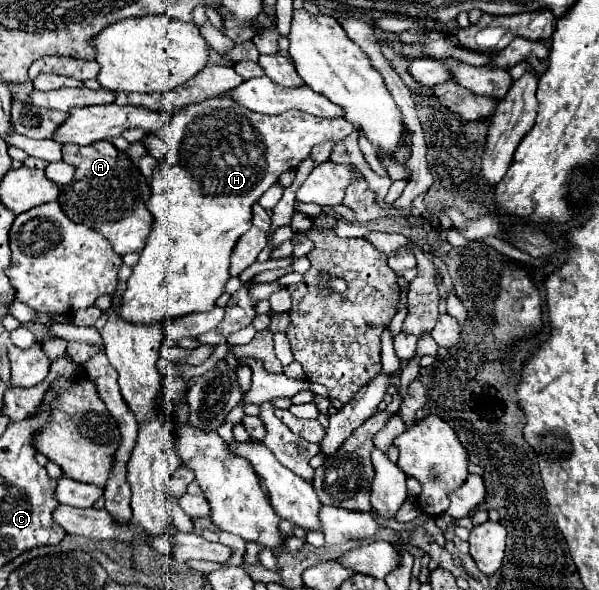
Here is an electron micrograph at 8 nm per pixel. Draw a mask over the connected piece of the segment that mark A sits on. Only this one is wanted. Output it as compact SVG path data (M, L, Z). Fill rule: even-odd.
M106 140L88 146L64 144L62 160L74 166L72 182L62 186L58 196L64 214L72 222L84 222L88 228L102 234L118 256L142 250L152 228L152 216L146 210L150 186L138 172L138 166Z

